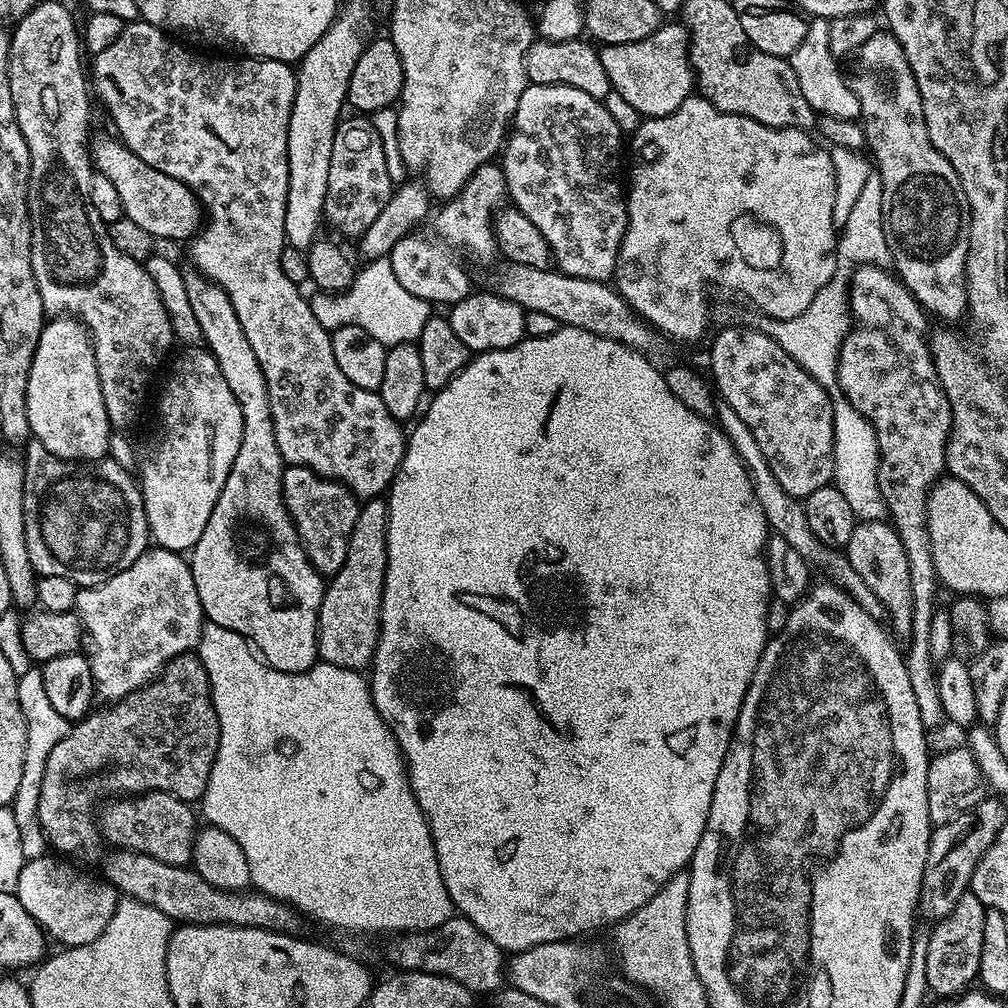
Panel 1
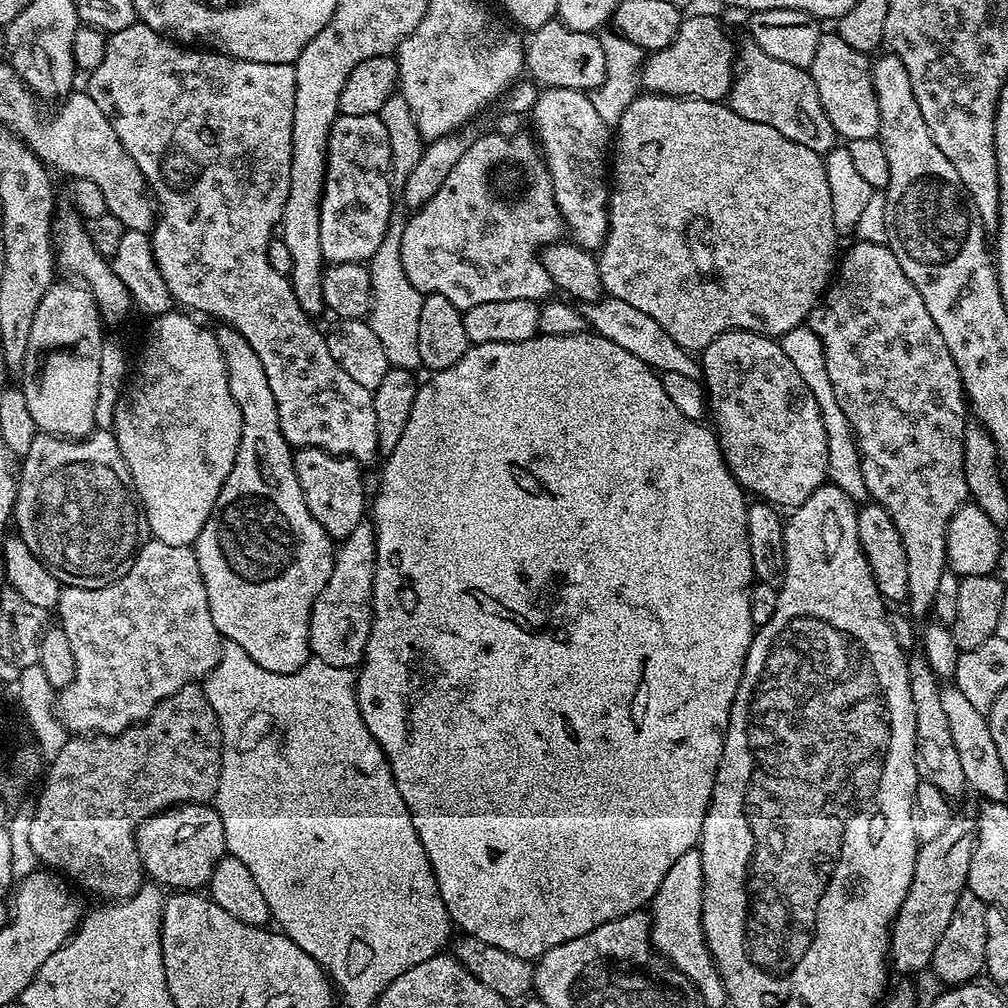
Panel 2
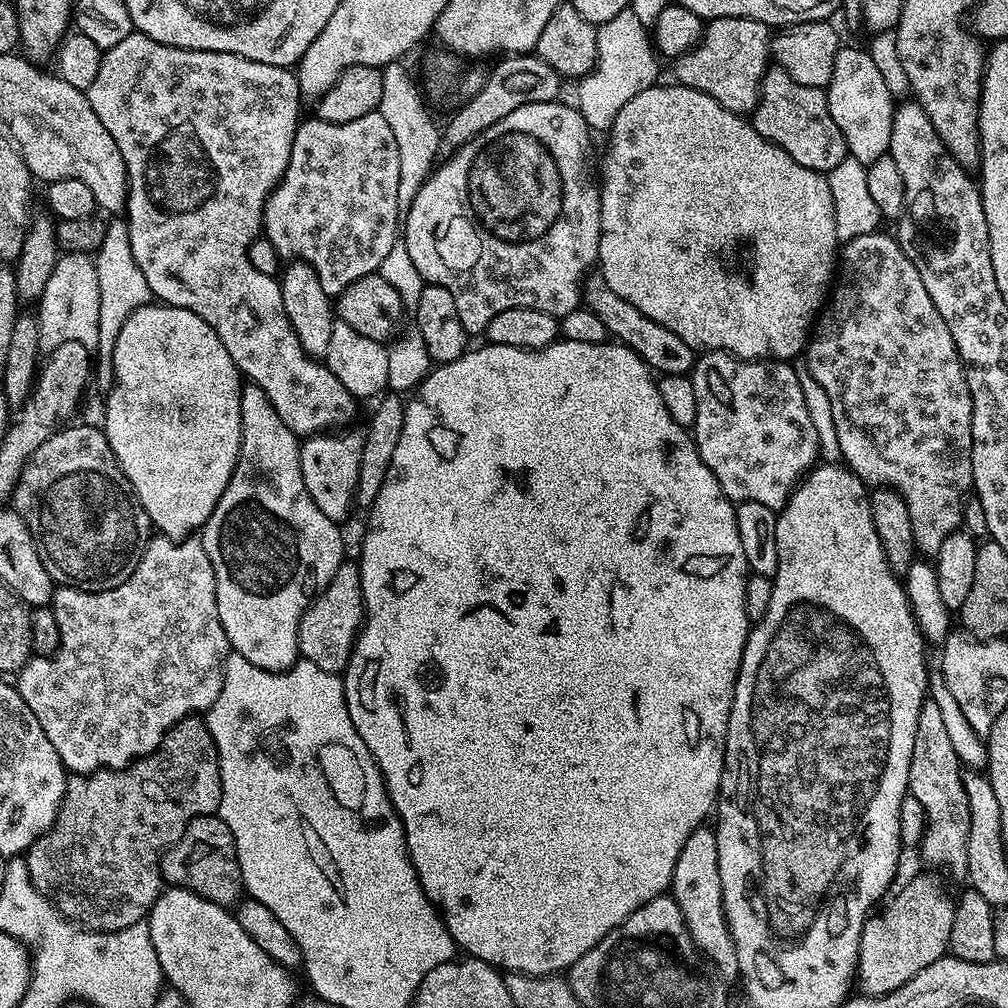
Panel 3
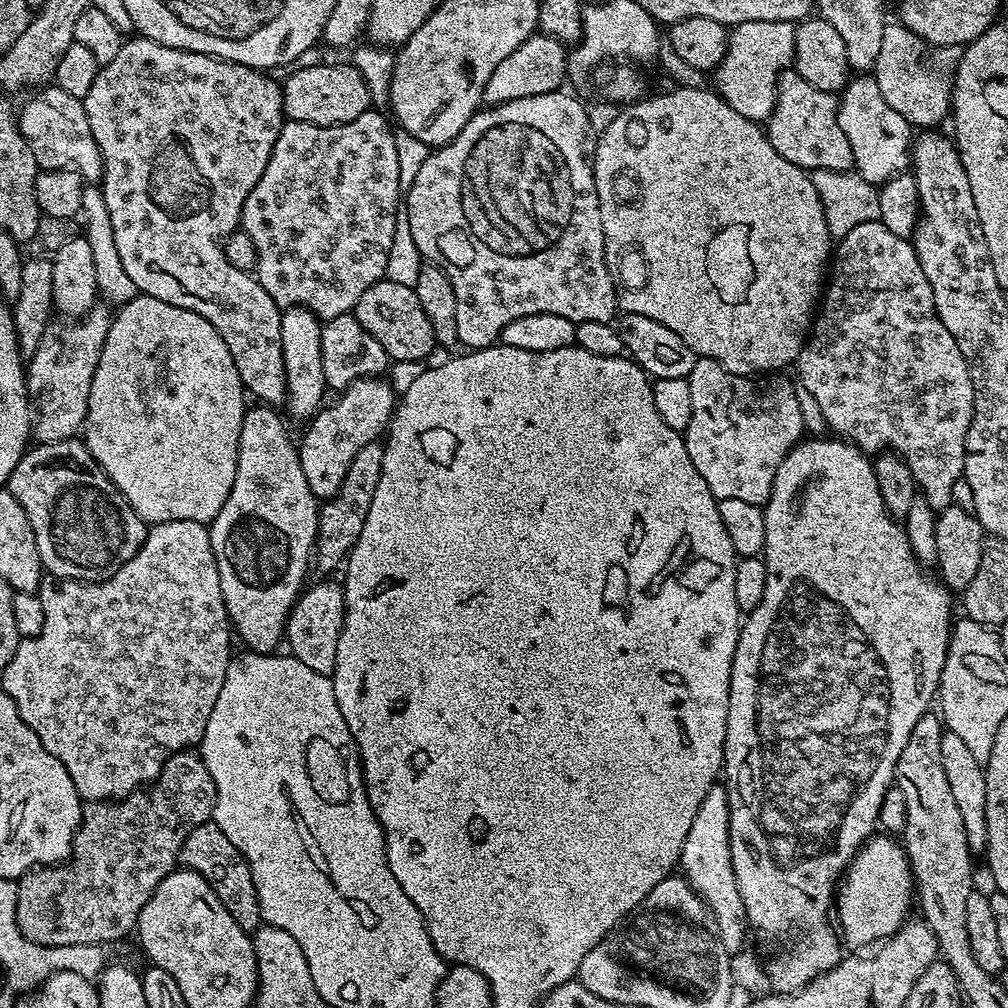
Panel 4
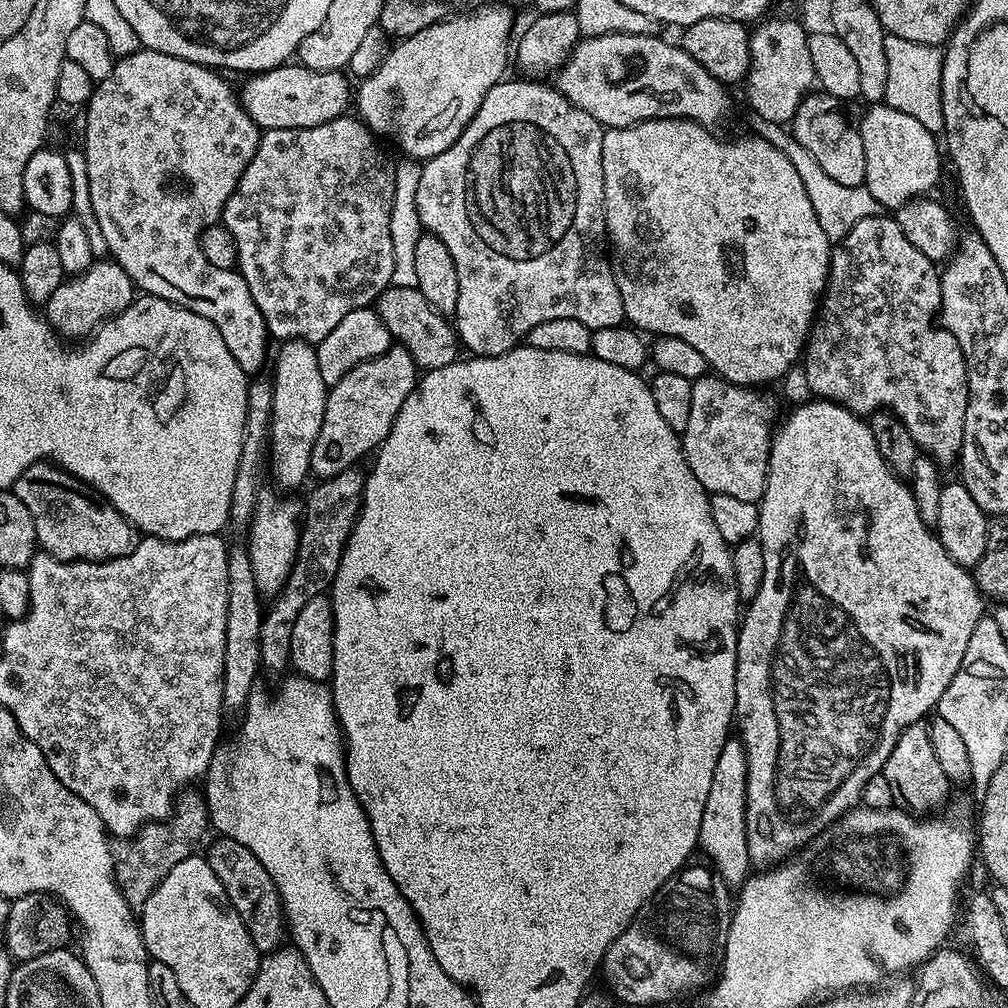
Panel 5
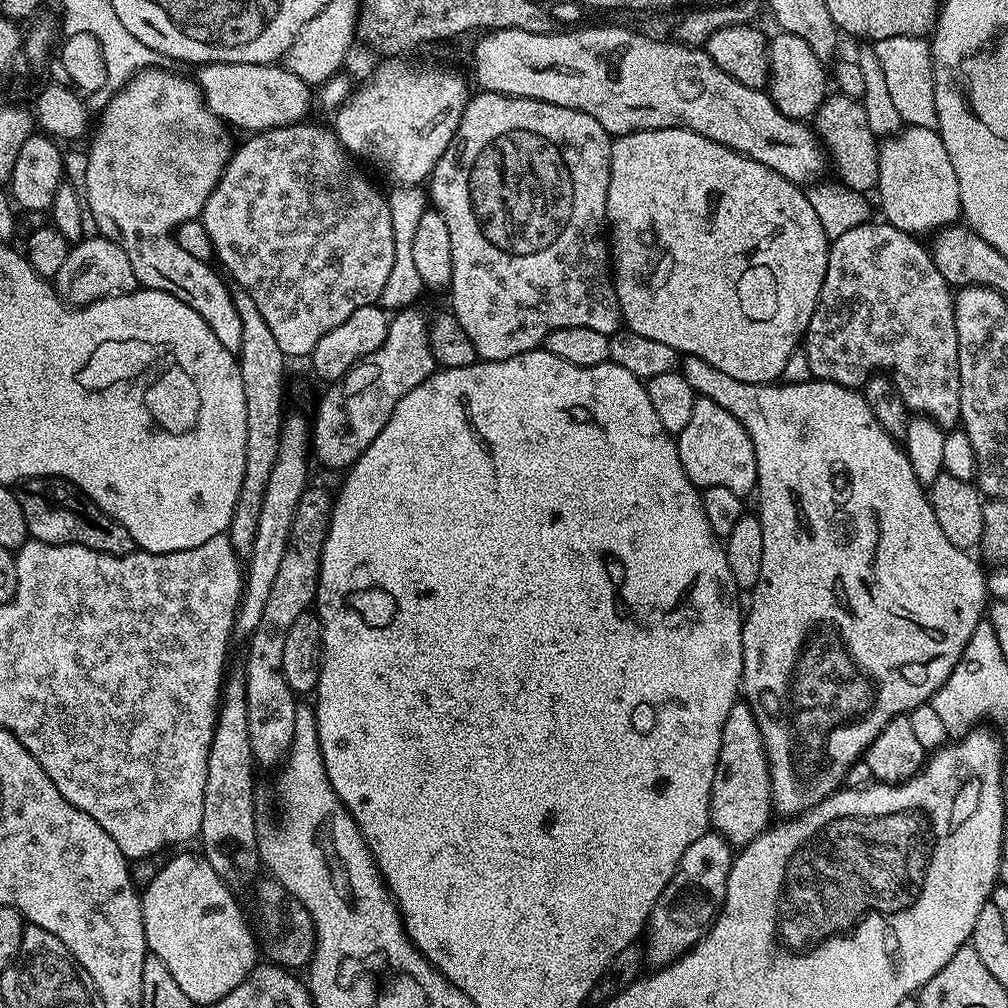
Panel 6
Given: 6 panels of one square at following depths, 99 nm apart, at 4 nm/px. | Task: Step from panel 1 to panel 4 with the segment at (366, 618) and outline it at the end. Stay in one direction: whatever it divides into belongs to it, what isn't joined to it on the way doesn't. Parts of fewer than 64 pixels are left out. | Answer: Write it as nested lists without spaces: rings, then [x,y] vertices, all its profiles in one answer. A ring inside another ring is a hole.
[[[332,578],[325,584],[316,584],[307,589],[297,600],[292,613],[288,615],[286,629],[287,651],[310,666],[310,670],[318,670],[318,674],[331,676],[334,666],[338,662],[338,638],[342,634],[344,625],[344,590]]]

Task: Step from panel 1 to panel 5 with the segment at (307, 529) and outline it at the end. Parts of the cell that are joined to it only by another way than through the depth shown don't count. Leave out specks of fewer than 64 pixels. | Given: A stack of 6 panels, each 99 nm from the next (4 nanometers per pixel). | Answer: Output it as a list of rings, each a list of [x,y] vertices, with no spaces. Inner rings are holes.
[[[393,346],[378,358],[370,358],[337,384],[328,389],[326,414],[322,418],[322,430],[318,430],[318,442],[310,454],[311,475],[316,478],[331,478],[342,474],[342,470],[353,467],[364,455],[379,448],[390,434],[402,402],[410,398],[416,388],[418,369],[414,358],[405,348]]]

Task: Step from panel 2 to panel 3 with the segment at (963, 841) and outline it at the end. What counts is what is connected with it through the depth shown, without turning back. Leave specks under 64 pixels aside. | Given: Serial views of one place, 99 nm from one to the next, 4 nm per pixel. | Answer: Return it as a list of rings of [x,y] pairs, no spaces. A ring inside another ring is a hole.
[[[916,876],[892,901],[883,905],[880,920],[869,919],[860,939],[858,988],[866,996],[885,996],[910,982],[918,970],[949,949],[950,926],[954,922],[954,900],[932,876]]]

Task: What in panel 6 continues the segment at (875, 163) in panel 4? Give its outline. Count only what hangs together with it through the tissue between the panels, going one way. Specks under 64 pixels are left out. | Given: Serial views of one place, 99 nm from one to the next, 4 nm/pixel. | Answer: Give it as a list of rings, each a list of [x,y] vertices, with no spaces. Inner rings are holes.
[[[905,127],[880,144],[875,191],[880,192],[883,219],[903,232],[932,234],[957,223],[962,216],[958,174],[954,174],[950,154],[946,154],[946,146],[942,146],[935,128]]]

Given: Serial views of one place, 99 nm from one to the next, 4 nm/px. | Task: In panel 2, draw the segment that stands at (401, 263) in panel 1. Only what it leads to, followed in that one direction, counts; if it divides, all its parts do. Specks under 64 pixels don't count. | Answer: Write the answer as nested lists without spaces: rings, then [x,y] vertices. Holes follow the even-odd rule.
[[[496,132],[490,133],[489,136],[478,138],[476,136],[466,152],[462,154],[461,161],[451,170],[445,184],[434,194],[433,200],[422,205],[419,211],[411,213],[412,221],[403,225],[404,233],[400,239],[402,242],[402,266],[406,270],[406,278],[410,278],[412,285],[421,294],[429,292],[442,294],[446,298],[450,298],[450,302],[454,302],[454,306],[461,310],[473,308],[482,302],[510,302],[511,300],[544,302],[553,295],[554,285],[550,274],[546,274],[546,270],[542,266],[540,253],[548,244],[557,243],[563,237],[560,235],[565,235],[566,225],[564,219],[560,217],[560,211],[556,205],[552,179],[548,173],[548,167],[544,165],[543,155],[537,141],[529,133],[528,136],[524,132],[518,133],[517,136],[499,136]]]

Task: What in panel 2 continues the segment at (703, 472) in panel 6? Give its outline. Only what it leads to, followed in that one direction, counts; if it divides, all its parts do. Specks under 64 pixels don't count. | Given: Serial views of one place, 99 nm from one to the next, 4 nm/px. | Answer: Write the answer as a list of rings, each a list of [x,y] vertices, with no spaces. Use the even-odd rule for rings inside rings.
[[[723,332],[720,336],[714,338],[702,350],[702,380],[706,385],[707,395],[710,397],[710,416],[716,419],[714,431],[718,437],[720,451],[724,454],[724,461],[728,463],[728,469],[744,489],[745,493],[752,494],[757,492],[761,501],[769,504],[775,504],[781,510],[791,510],[800,508],[814,490],[823,488],[828,480],[828,447],[826,446],[826,430],[822,422],[822,414],[818,402],[814,402],[814,394],[810,394],[810,386],[802,382],[802,374],[794,370],[794,362],[786,358],[782,346],[770,336],[759,336],[756,332]]]

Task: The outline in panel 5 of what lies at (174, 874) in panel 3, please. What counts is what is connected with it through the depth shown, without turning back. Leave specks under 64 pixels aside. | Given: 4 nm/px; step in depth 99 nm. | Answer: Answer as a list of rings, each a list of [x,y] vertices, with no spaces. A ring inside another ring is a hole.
[[[221,835],[216,839],[220,840],[214,841],[208,852],[206,851],[210,870],[218,874],[218,882],[222,882],[226,898],[230,898],[230,906],[234,906],[236,915],[242,918],[242,922],[248,928],[257,952],[275,952],[285,943],[286,921],[274,878],[266,874],[266,866],[262,866],[262,862],[258,862],[258,858],[254,858],[254,854],[246,850],[246,846],[242,846],[230,836]]]

